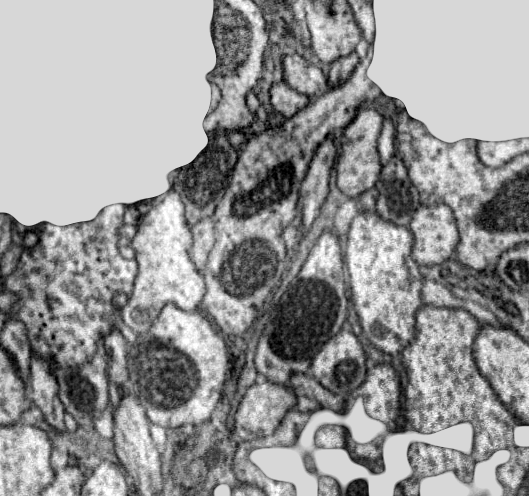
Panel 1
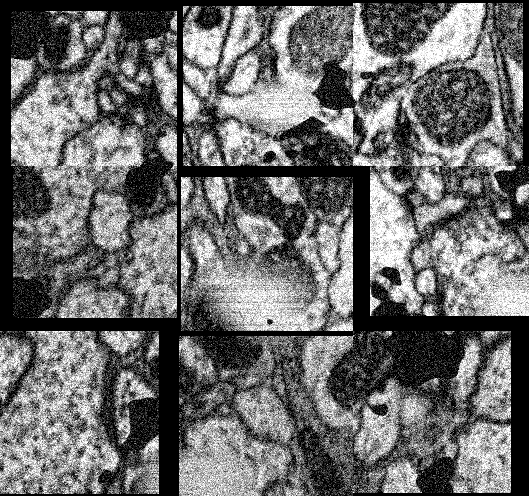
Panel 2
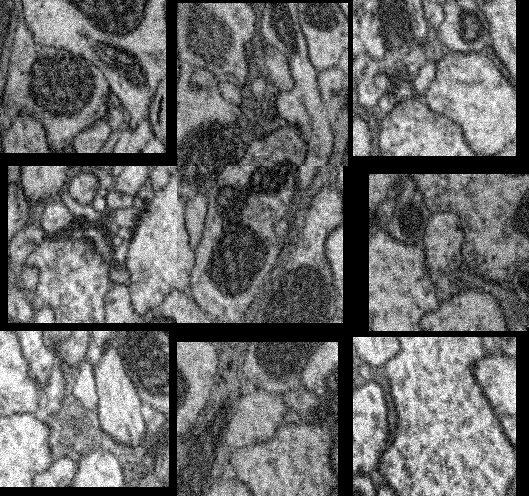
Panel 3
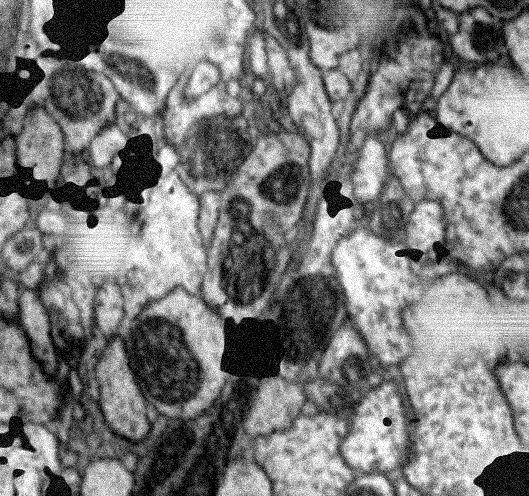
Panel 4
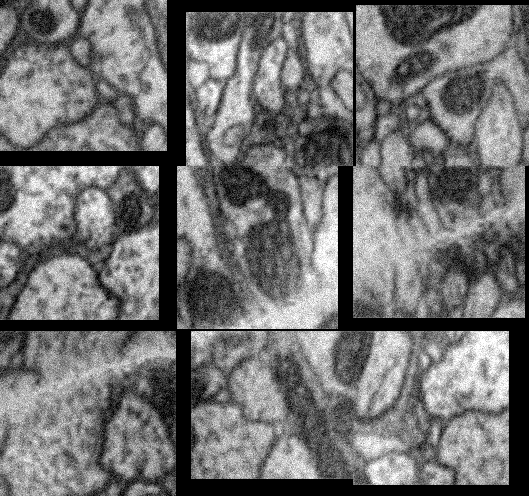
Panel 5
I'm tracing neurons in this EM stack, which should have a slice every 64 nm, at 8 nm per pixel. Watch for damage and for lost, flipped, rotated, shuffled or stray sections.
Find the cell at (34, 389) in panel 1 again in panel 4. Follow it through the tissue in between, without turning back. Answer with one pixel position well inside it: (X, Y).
(33, 316)

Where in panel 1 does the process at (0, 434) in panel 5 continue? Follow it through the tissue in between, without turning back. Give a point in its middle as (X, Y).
(520, 375)

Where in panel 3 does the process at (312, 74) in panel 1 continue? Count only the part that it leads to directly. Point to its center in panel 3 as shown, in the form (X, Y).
(279, 68)

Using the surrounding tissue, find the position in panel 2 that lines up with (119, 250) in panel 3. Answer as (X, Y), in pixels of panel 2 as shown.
(433, 243)

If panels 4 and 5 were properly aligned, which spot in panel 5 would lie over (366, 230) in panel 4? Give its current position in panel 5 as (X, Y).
(153, 215)

